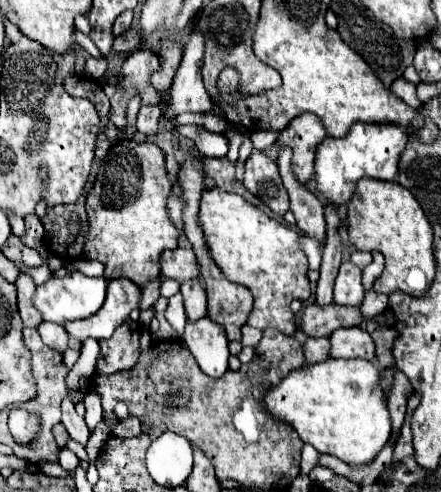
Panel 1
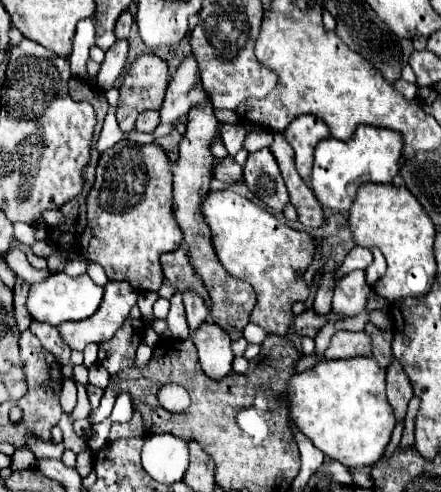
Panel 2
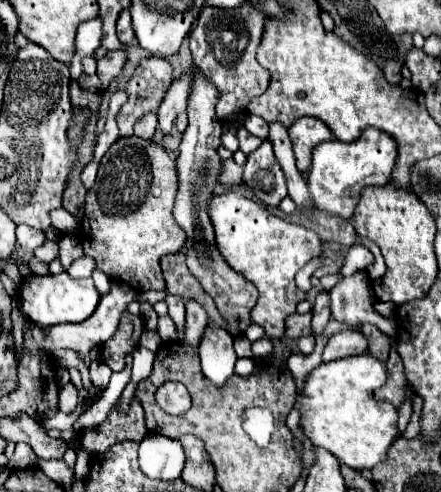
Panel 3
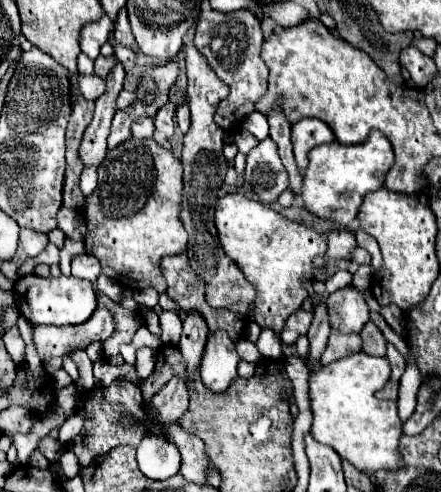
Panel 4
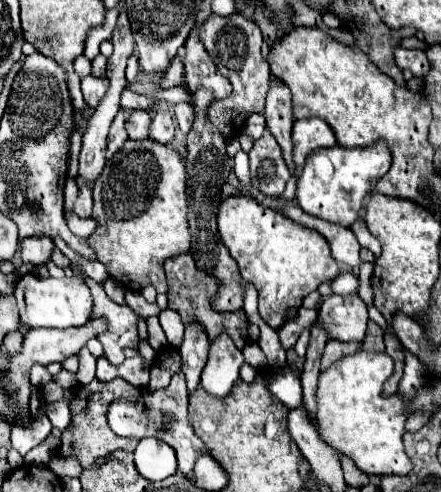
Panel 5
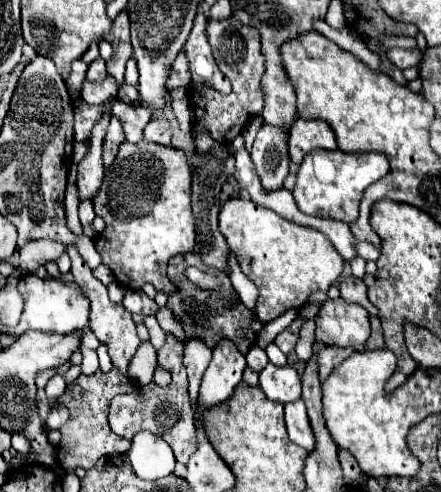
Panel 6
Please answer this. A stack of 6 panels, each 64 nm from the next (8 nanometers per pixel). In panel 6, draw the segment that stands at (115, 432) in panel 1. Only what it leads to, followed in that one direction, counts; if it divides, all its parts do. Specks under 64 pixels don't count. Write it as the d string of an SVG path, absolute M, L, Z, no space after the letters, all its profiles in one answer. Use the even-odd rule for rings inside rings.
M112 368L110 372L94 372L90 376L80 374L72 384L66 386L64 394L56 400L60 406L68 408L70 418L68 422L60 428L62 440L60 440L60 448L58 448L58 464L62 466L62 470L66 474L74 474L76 468L92 468L102 456L112 456L112 454L124 454L130 448L130 440L118 436L112 432L110 424L108 424L108 408L110 402L116 394L124 394L124 392L132 392L134 384L130 382L128 376L120 376L120 372L116 368Z

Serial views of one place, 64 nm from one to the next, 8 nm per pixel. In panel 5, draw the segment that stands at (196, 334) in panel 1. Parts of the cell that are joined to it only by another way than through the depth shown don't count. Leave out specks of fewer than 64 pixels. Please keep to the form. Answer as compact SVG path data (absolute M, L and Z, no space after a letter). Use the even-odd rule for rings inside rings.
M218 336L210 344L208 364L202 372L200 386L214 398L226 398L240 378L240 366L244 364L242 352L232 344L230 336Z

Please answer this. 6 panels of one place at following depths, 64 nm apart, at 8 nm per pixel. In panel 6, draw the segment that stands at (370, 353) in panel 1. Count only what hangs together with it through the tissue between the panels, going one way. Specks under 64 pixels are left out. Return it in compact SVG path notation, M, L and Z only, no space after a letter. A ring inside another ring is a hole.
M320 346L316 350L320 382L324 382L328 378L328 374L336 368L336 364L342 364L350 354L354 354L352 348L324 348L324 346Z

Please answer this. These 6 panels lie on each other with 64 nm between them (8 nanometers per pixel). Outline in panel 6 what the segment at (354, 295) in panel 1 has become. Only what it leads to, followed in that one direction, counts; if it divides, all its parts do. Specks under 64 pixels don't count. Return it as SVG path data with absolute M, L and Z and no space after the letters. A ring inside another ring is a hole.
M342 298L326 300L316 316L316 342L324 346L360 350L370 336L368 312Z

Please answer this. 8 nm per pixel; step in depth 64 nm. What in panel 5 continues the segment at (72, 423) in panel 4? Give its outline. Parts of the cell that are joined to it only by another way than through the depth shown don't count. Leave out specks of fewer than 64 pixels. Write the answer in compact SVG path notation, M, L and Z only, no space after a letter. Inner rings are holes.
M49 435L24 456L25 463L34 464L34 466L47 466L51 460L50 450L58 448L60 441L61 438L51 438L51 435Z

